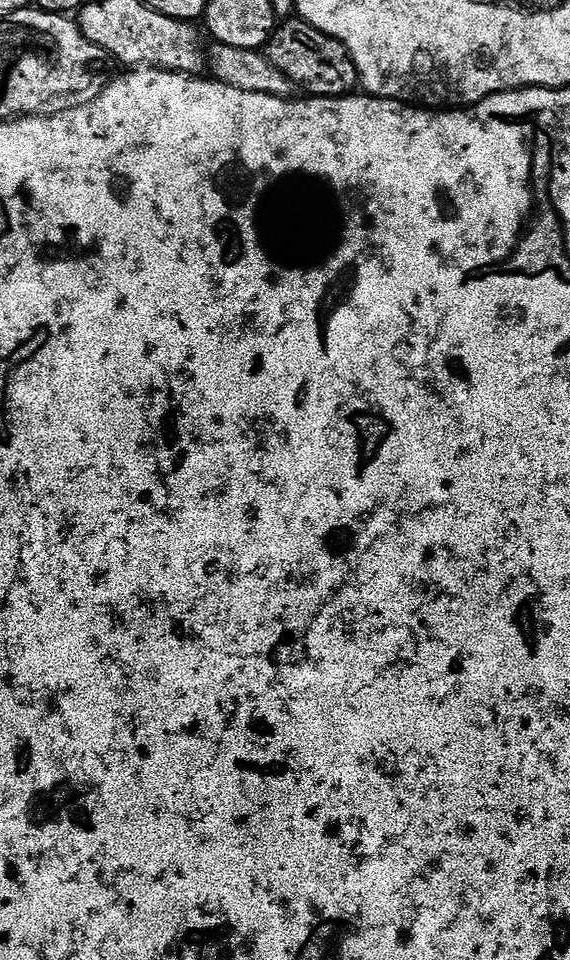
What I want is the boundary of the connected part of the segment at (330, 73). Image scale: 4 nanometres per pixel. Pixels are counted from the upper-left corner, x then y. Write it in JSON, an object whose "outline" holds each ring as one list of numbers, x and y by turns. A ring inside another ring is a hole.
{"outline":[[288,18,283,21,273,32,266,45,266,55,268,61,286,78,290,78,293,85,305,88,305,93,312,96,346,96,357,91,360,84,360,75,354,66,354,58,346,50,346,46,340,40,335,40,332,36,327,36,325,32,319,32,313,24,307,24,306,21,299,18]]}

